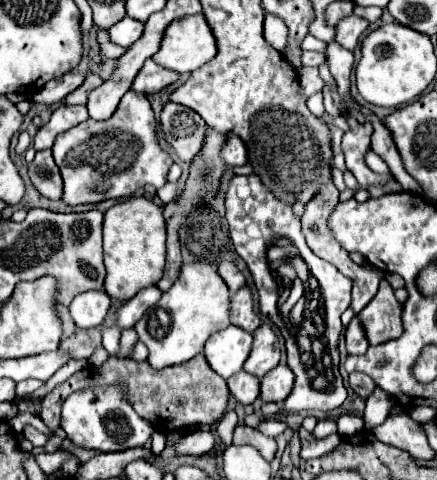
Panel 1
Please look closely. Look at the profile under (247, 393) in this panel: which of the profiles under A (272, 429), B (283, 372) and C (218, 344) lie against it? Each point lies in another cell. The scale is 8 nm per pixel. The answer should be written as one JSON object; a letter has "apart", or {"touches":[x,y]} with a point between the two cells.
{"A":"apart","B":{"touches":[259,387]},"C":{"touches":[234,373]}}

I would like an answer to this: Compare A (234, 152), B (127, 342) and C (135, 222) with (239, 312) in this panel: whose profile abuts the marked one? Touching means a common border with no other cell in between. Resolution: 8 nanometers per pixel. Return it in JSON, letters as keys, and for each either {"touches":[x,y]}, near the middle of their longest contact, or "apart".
{"A":"apart","B":"apart","C":"apart"}

